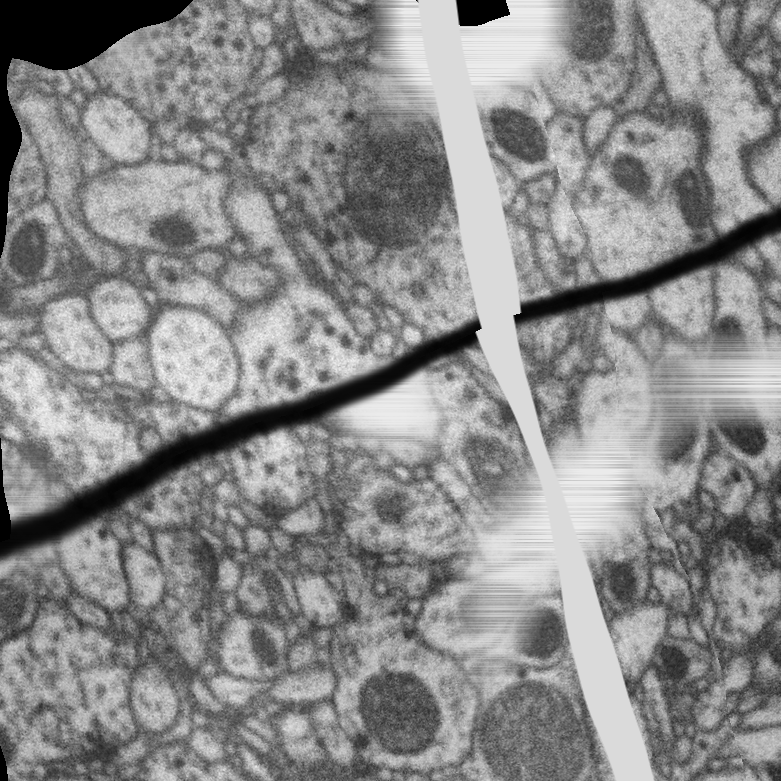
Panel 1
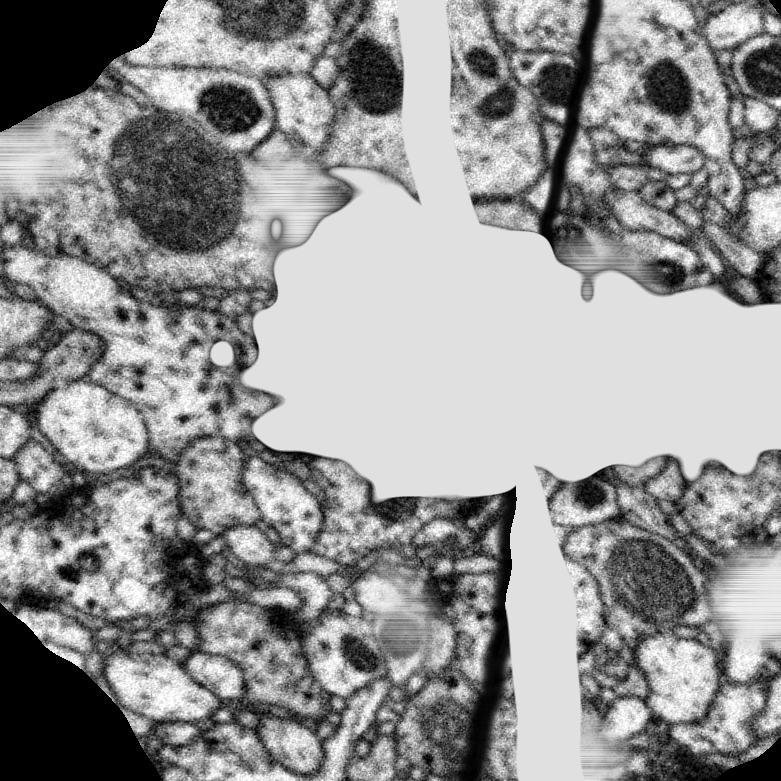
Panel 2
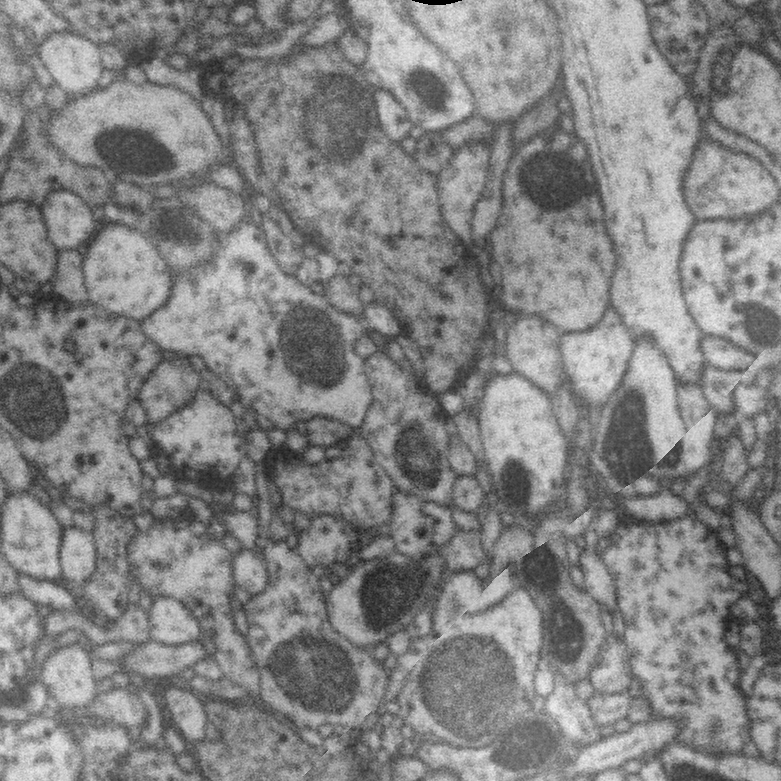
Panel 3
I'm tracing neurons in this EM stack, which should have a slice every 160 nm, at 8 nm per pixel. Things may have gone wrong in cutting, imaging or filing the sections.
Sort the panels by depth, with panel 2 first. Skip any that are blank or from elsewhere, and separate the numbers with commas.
2, 1, 3

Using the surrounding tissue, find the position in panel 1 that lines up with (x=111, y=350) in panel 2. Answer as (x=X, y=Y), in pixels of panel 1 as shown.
(x=242, y=288)

